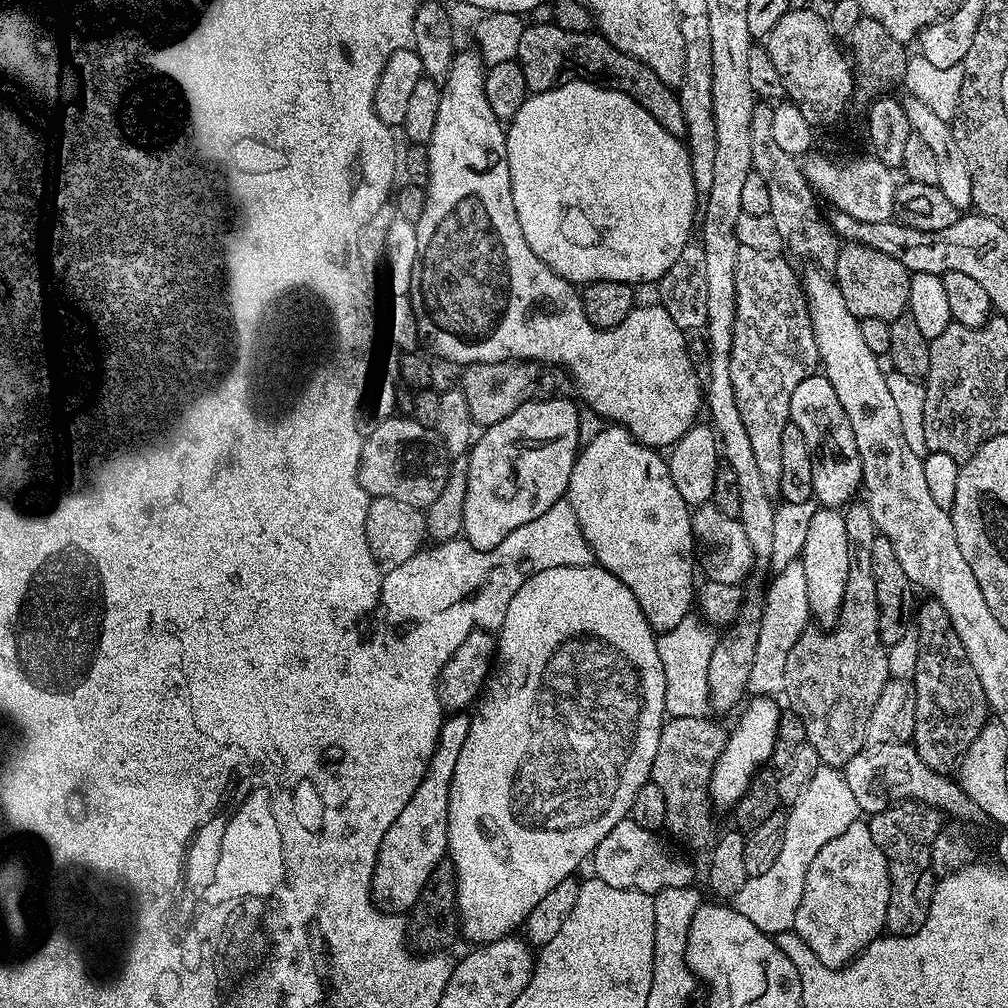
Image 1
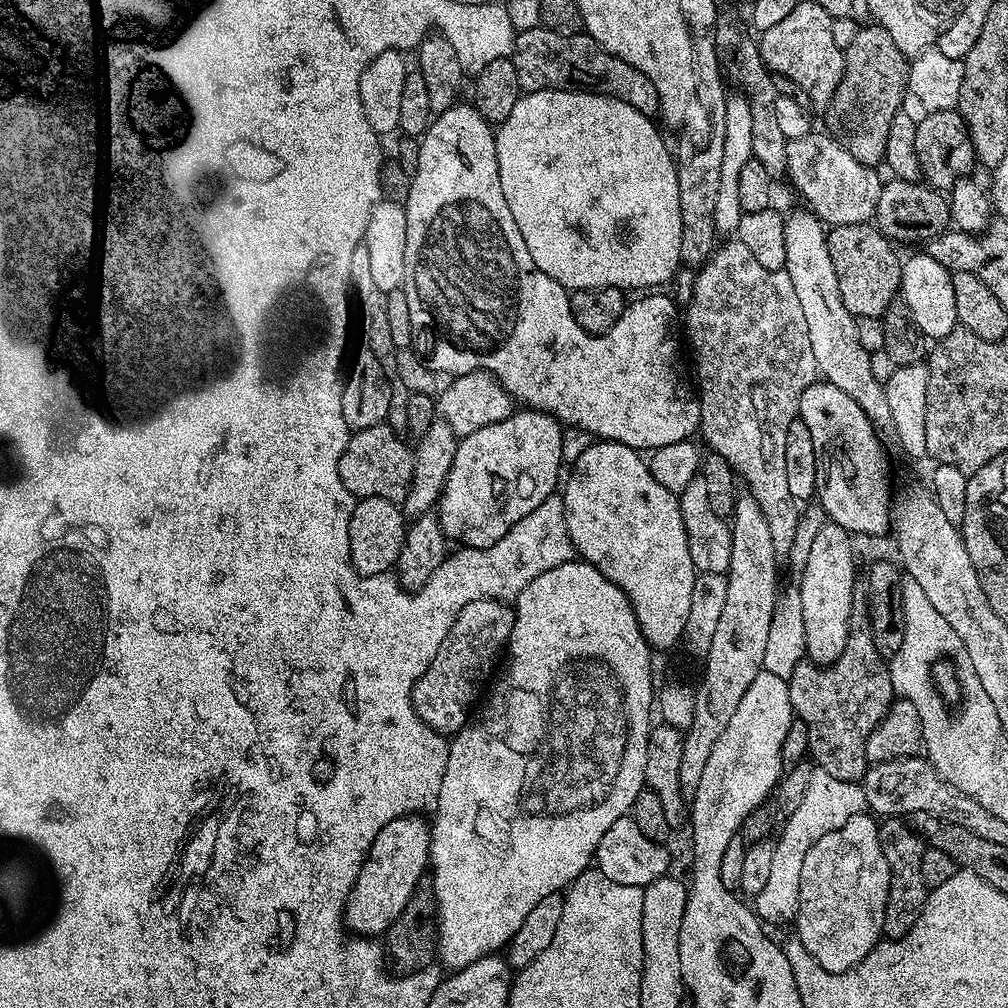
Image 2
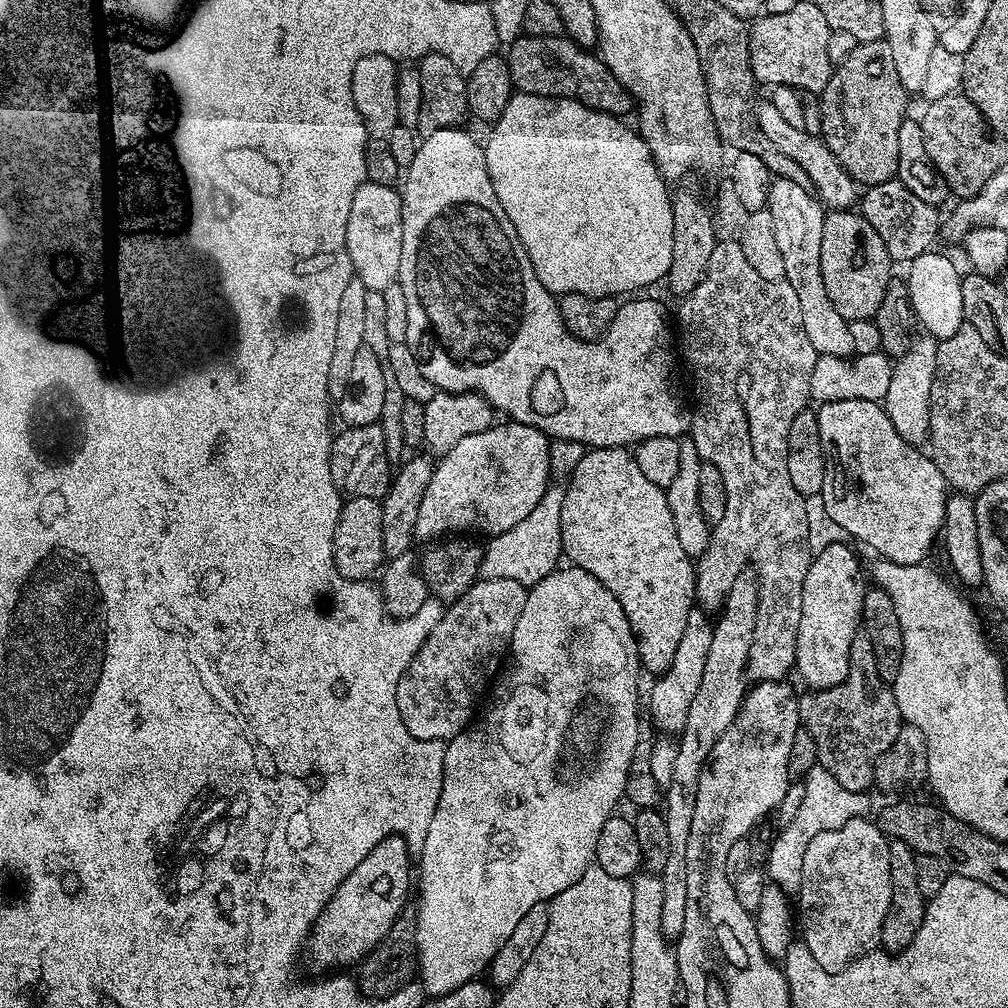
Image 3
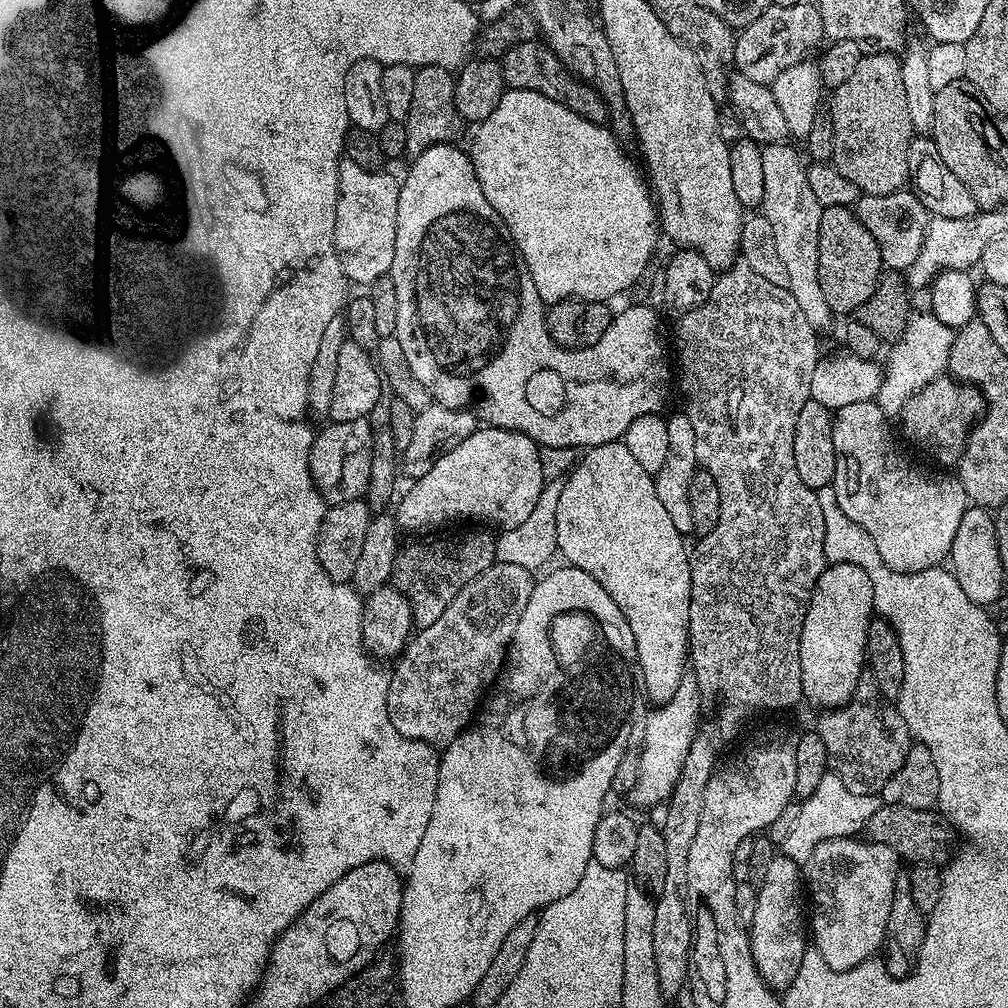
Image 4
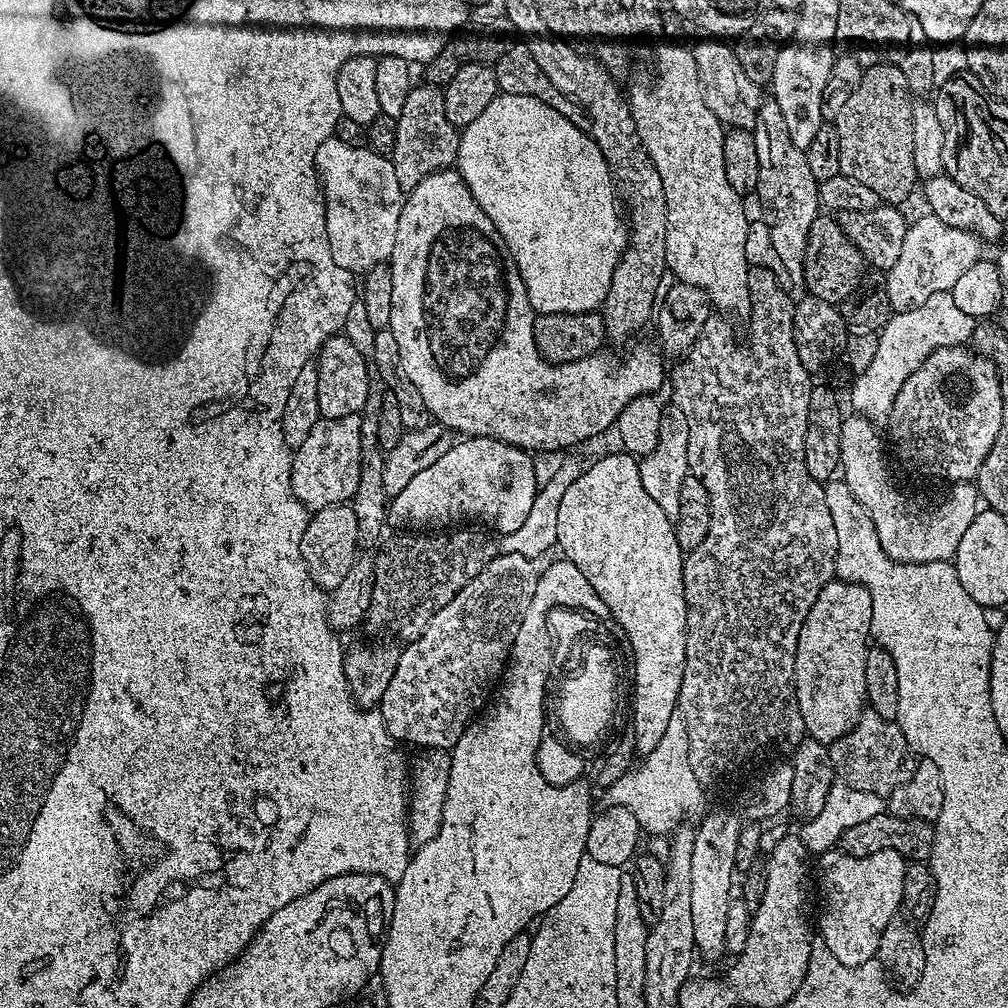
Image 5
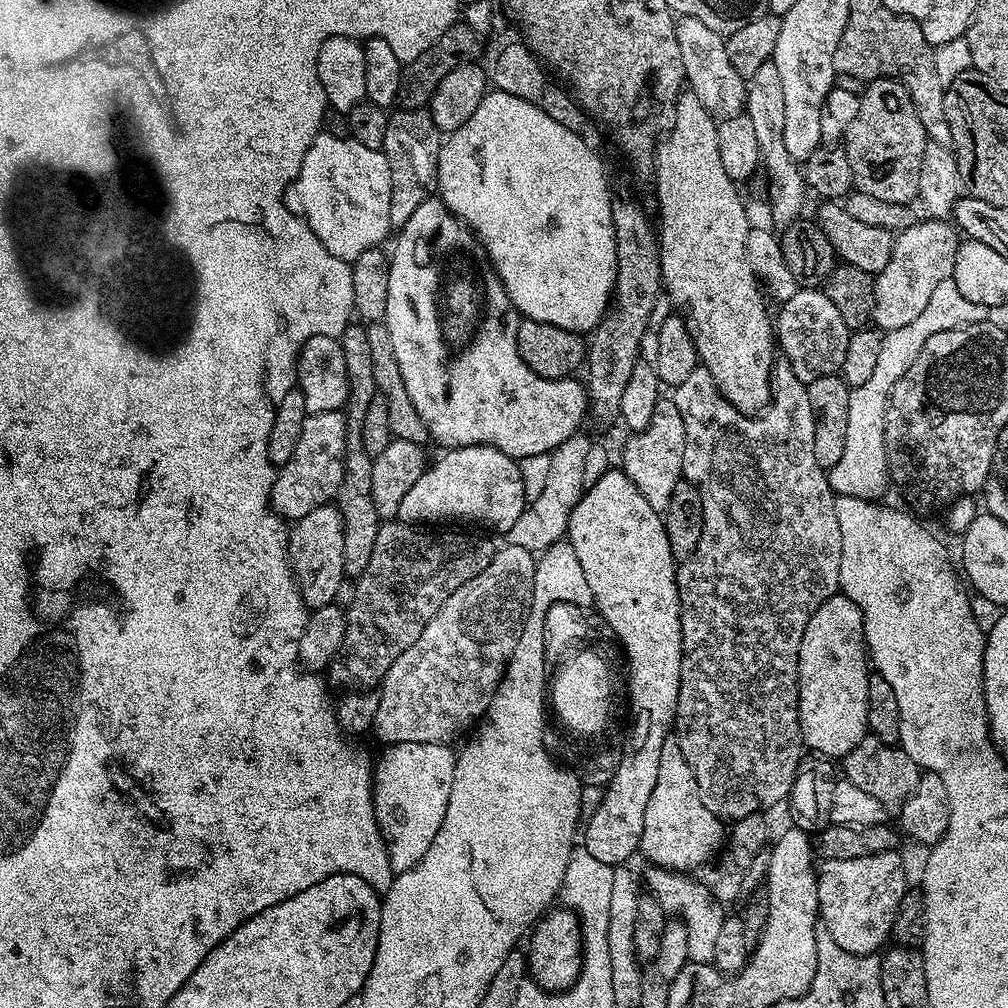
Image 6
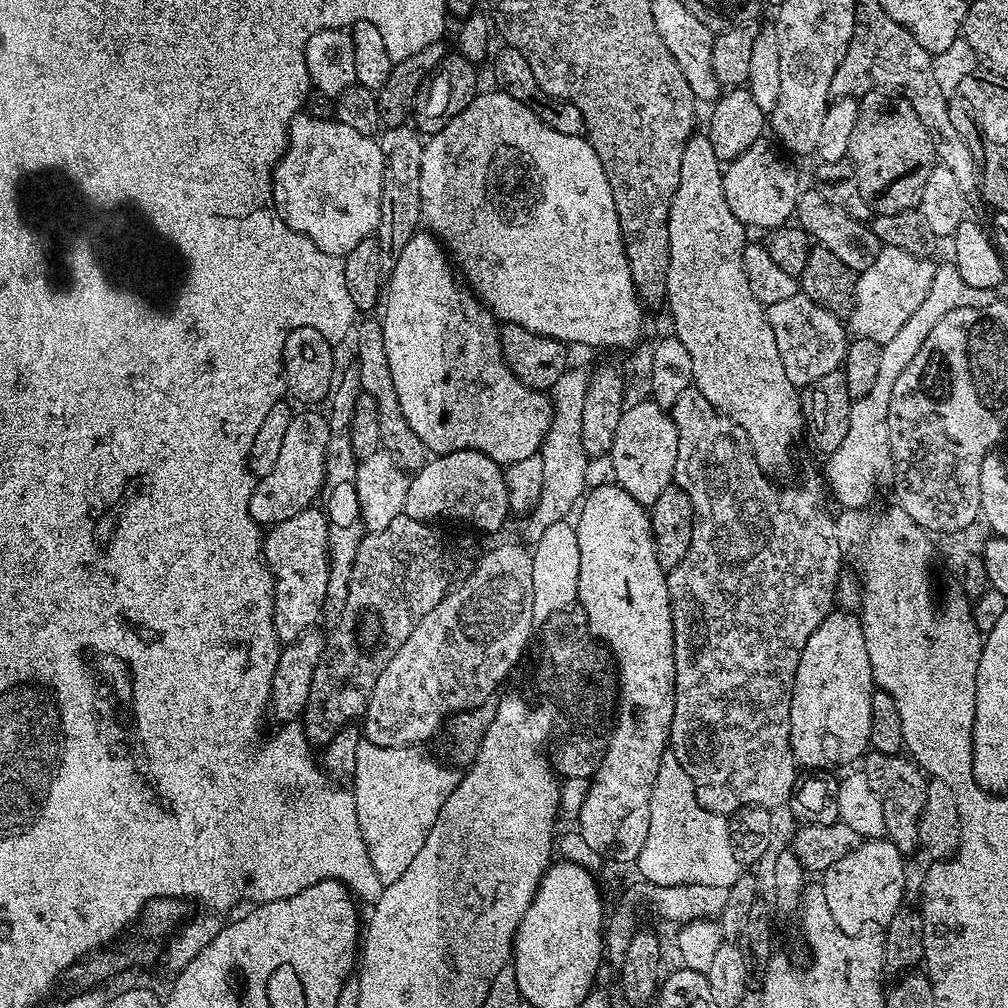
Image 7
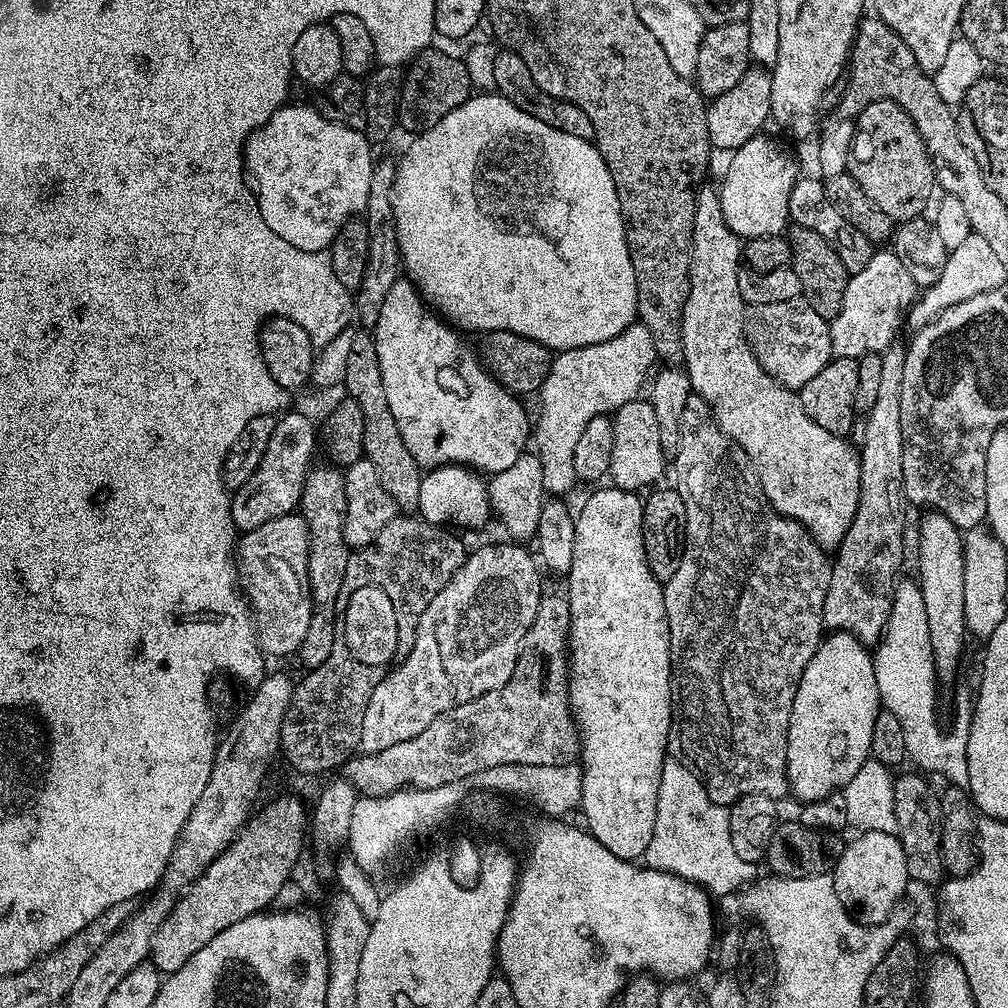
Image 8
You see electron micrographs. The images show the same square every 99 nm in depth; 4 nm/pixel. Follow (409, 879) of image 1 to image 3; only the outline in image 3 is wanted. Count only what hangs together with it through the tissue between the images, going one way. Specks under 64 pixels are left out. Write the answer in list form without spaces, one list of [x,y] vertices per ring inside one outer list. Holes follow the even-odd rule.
[[[387,836],[374,850],[354,866],[350,878],[342,882],[342,886],[334,888],[334,898],[326,902],[322,914],[314,922],[311,932],[306,941],[306,956],[312,959],[312,964],[316,968],[328,968],[324,970],[344,970],[347,964],[352,966],[359,965],[360,961],[368,956],[376,948],[382,938],[386,938],[386,930],[394,926],[394,922],[399,918],[400,913],[404,911],[408,900],[408,875],[413,875],[414,860],[408,857],[410,845],[404,841],[403,836]]]

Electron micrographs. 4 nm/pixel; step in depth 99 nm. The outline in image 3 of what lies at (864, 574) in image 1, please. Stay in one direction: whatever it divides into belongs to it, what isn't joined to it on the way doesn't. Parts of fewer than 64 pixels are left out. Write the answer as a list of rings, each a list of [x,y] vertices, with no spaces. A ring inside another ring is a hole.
[[[864,631],[856,633],[854,642],[850,646],[850,670],[838,686],[808,690],[799,697],[800,723],[814,738],[814,746],[818,746],[818,762],[834,778],[838,778],[841,786],[855,792],[868,792],[873,787],[876,778],[876,763],[880,756],[894,746],[894,738],[898,738],[902,727],[902,717],[898,710],[896,695],[892,693],[889,681],[883,680],[878,674],[878,666],[874,662],[874,645]]]

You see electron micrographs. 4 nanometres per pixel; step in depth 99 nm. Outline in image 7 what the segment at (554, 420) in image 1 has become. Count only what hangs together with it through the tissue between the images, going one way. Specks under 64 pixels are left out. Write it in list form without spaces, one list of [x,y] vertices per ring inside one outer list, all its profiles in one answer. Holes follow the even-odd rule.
[[[446,452],[429,459],[424,469],[415,473],[408,481],[404,515],[425,522],[453,520],[456,524],[469,524],[480,532],[496,532],[510,517],[508,506],[508,483],[504,468],[494,463],[481,452]]]

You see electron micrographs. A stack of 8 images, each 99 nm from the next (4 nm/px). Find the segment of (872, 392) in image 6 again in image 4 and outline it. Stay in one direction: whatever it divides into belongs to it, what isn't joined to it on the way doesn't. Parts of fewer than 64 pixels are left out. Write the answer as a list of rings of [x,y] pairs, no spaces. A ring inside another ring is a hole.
[[[924,310],[917,314],[909,315],[908,325],[902,334],[891,345],[888,352],[888,361],[883,361],[883,380],[875,396],[876,405],[884,411],[885,417],[899,417],[900,411],[930,382],[945,375],[948,366],[948,355],[954,330],[950,325],[940,322],[932,315],[931,311]]]

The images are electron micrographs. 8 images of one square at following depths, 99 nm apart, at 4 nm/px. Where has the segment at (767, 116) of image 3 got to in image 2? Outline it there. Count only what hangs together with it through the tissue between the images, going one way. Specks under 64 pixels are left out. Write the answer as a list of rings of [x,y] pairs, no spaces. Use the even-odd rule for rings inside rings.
[[[813,130],[800,140],[787,141],[787,179],[800,191],[807,207],[828,226],[854,226],[869,223],[876,215],[882,179],[875,167],[858,162],[830,134]],[[824,135],[824,136],[823,136]]]

